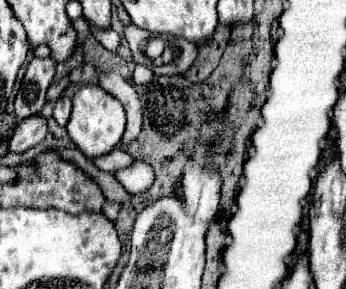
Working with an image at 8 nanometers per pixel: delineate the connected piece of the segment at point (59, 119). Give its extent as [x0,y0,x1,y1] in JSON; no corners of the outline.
[54,97,72,127]

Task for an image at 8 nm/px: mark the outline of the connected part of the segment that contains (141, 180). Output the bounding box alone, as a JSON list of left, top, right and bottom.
[114,161,154,195]

